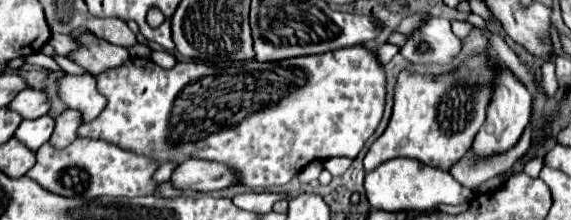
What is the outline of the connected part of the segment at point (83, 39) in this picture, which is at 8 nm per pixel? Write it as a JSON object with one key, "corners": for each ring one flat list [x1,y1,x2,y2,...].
{"corners":[[84,33,78,37,78,43,82,45,78,51,70,53,70,59,76,61,78,65,82,65,88,73,92,73,94,77,98,73,102,73,104,69,114,69,120,67,124,61,130,59,128,49,124,47,116,47,116,45,108,45,108,41,100,41,96,35,92,33]]}

